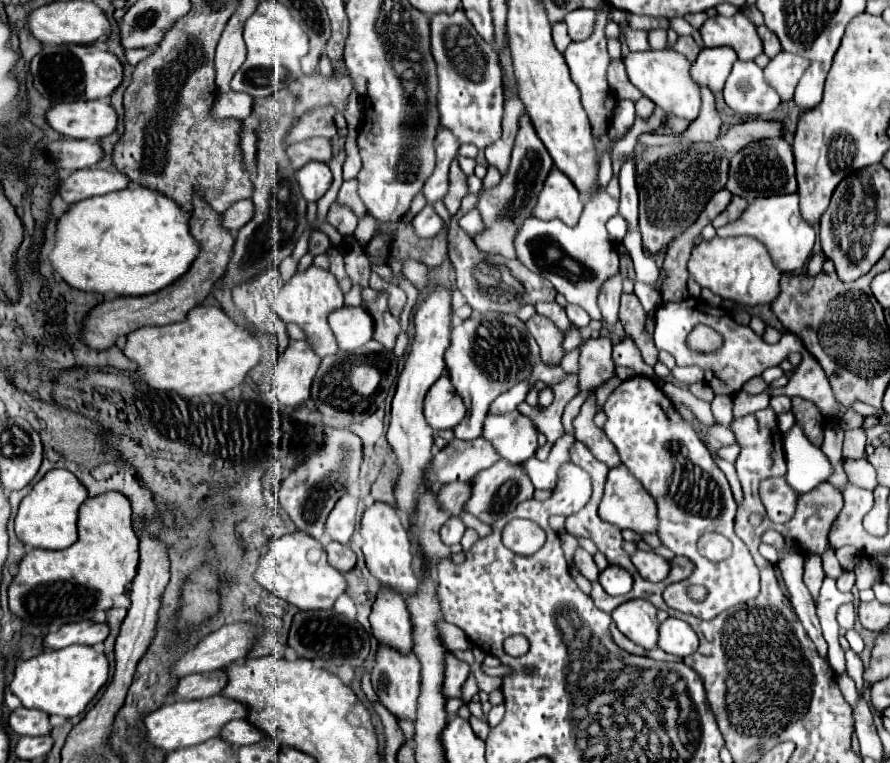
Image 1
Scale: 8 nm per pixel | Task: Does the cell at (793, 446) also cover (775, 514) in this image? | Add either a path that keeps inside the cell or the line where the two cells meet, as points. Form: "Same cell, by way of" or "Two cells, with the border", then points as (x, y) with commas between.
Two cells, with the border (784, 476), (786, 477), (786, 482), (788, 482), (788, 484), (794, 490), (796, 490), (796, 492), (799, 492), (799, 494)

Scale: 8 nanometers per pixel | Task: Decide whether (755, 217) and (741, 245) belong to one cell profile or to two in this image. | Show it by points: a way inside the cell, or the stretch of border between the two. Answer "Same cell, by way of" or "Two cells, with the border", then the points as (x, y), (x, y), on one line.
Two cells, with the border (717, 235), (720, 238), (743, 235), (756, 238), (766, 247), (770, 258), (783, 275)

